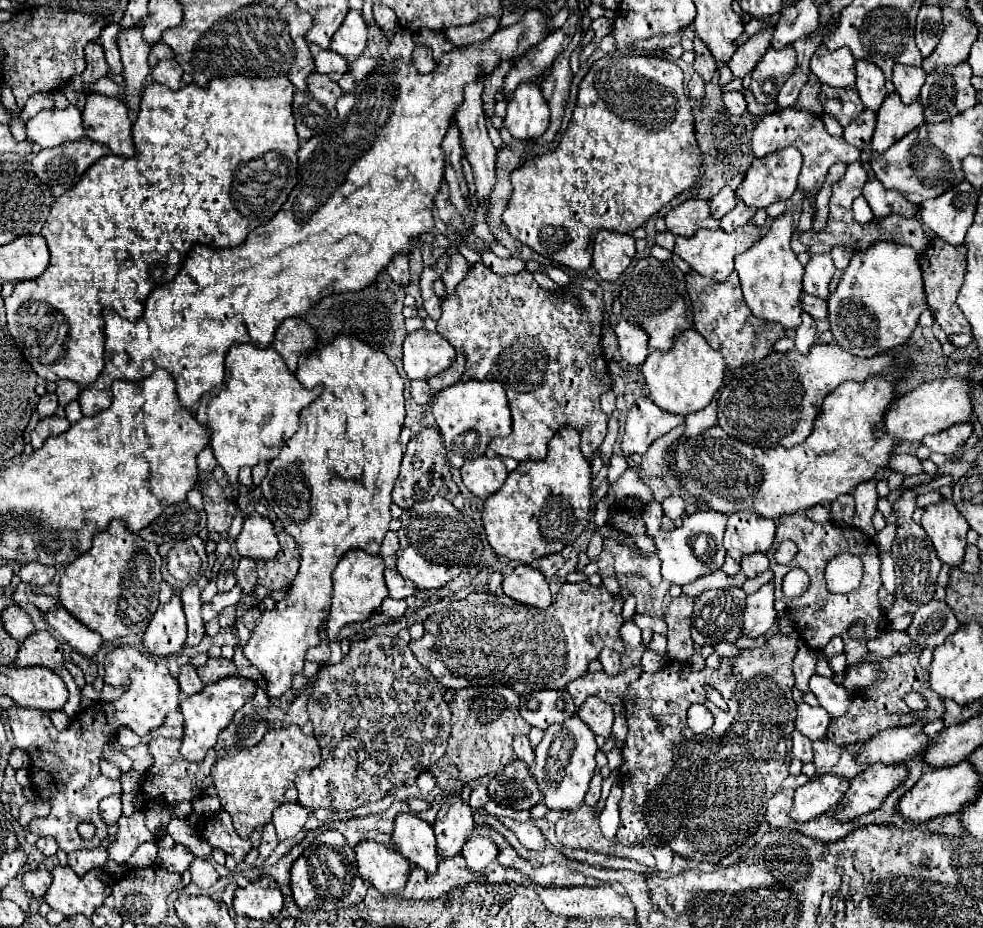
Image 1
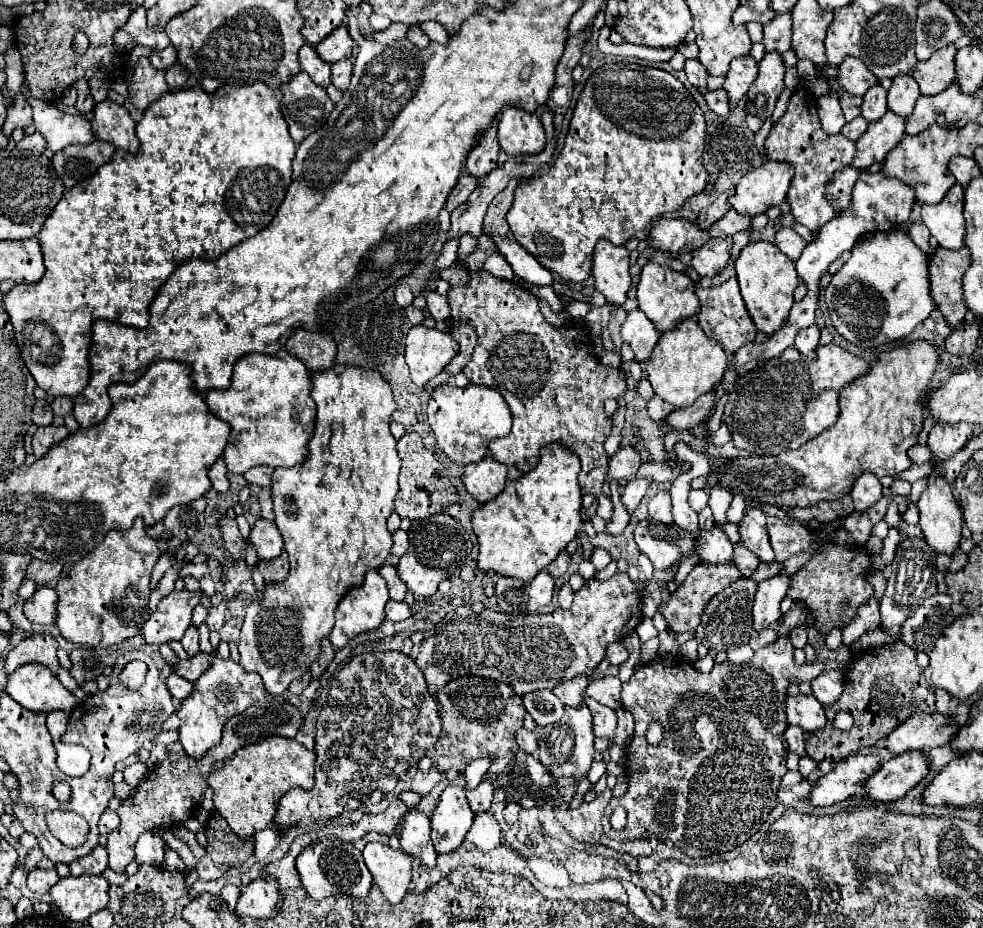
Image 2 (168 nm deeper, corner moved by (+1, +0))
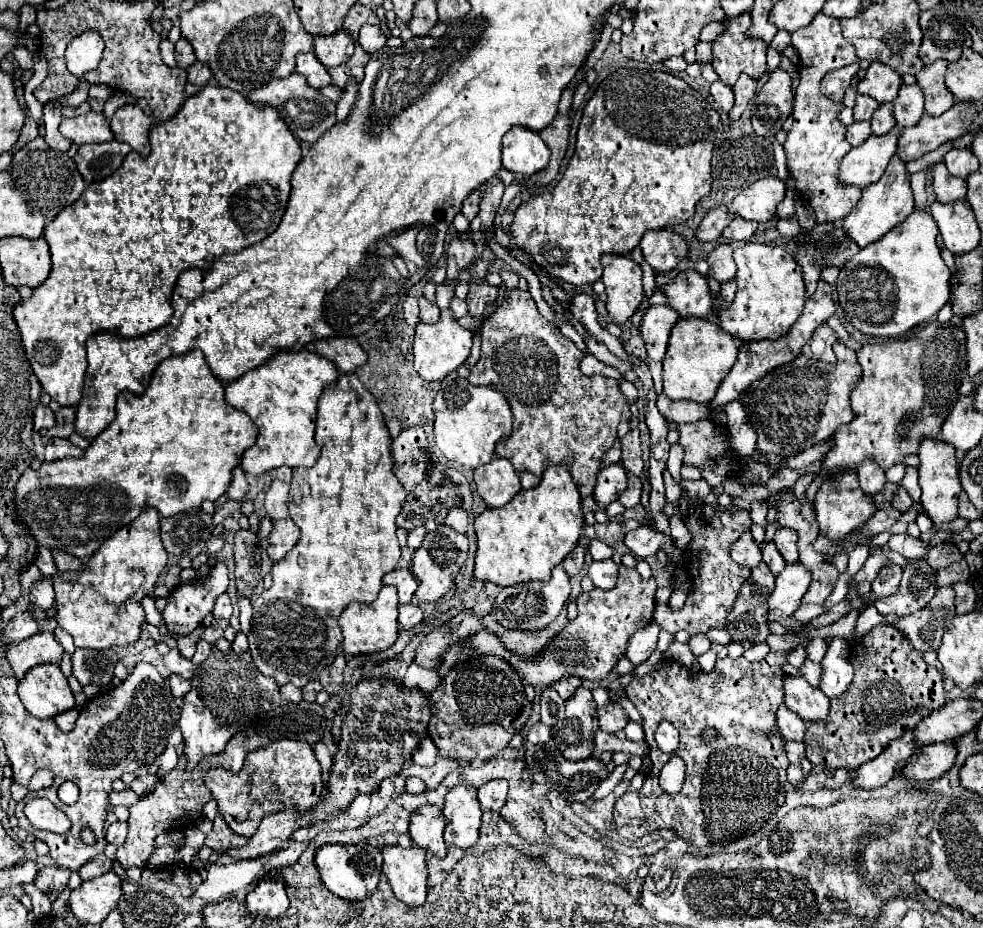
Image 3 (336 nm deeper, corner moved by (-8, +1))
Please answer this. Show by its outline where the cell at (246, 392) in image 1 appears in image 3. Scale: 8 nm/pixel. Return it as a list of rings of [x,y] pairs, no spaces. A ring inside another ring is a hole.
[[[278,352],[266,364],[246,372],[238,380],[226,386],[226,402],[236,410],[246,412],[258,426],[256,444],[242,456],[242,470],[252,476],[260,476],[280,466],[314,466],[320,456],[320,446],[314,442],[316,410],[324,386],[338,378],[336,366],[318,354]]]

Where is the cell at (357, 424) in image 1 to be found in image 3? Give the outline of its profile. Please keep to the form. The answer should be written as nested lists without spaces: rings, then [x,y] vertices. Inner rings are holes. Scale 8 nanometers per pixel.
[[[340,374],[336,384],[326,386],[320,404],[318,404],[318,420],[316,420],[316,442],[322,446],[320,458],[312,468],[294,468],[294,476],[290,482],[290,492],[288,492],[288,510],[290,510],[290,518],[294,520],[294,524],[300,528],[300,540],[298,544],[290,550],[290,556],[286,556],[284,560],[276,562],[272,566],[272,586],[268,590],[264,590],[256,602],[252,604],[254,614],[252,614],[252,626],[248,632],[248,644],[250,644],[250,654],[254,658],[256,668],[264,674],[264,676],[272,676],[280,686],[284,684],[294,684],[298,688],[304,688],[310,680],[316,680],[320,670],[324,670],[328,664],[332,664],[334,656],[336,656],[336,648],[342,642],[342,630],[338,626],[338,616],[342,614],[342,610],[350,604],[350,602],[372,602],[380,588],[382,588],[382,576],[390,570],[396,568],[398,560],[400,560],[400,546],[398,546],[398,538],[396,538],[396,516],[406,500],[406,492],[400,484],[400,480],[394,476],[392,468],[394,468],[394,458],[392,458],[392,438],[388,432],[388,426],[384,422],[384,416],[378,408],[378,402],[374,400],[374,396],[370,396],[370,392],[366,392],[364,384],[358,380],[358,376],[352,374]]]

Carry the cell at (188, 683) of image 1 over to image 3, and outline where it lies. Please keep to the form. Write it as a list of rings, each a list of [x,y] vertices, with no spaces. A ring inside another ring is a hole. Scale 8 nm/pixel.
[[[172,674],[172,676],[168,678],[168,682],[170,682],[172,694],[174,694],[176,698],[182,698],[186,692],[190,692],[190,682],[188,682],[186,678],[180,678],[180,676]]]

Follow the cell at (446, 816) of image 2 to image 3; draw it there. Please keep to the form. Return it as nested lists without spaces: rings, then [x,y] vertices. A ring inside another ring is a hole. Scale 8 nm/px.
[[[458,784],[446,794],[444,816],[448,820],[444,828],[444,842],[448,846],[470,848],[478,840],[478,828],[482,810],[476,798],[476,788],[470,784]]]

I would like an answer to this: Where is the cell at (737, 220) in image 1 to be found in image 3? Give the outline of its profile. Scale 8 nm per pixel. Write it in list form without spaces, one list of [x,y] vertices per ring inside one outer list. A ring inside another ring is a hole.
[[[736,216],[722,232],[722,238],[724,240],[750,240],[756,232],[756,222],[750,222],[750,220],[744,220],[740,216]]]

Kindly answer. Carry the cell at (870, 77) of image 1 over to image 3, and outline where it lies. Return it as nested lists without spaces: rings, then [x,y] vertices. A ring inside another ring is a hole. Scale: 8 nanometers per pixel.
[[[880,104],[872,116],[872,132],[874,134],[886,134],[892,130],[892,126],[896,124],[894,114],[892,114],[892,104]]]

